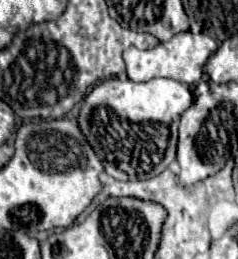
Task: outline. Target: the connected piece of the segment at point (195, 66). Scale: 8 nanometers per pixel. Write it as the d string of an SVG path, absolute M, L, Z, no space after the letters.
M202 25L202 30L197 34L193 34L189 28L187 31L179 33L179 35L173 35L169 41L159 43L159 45L153 47L153 49L141 51L141 49L137 49L137 47L129 47L129 49L123 53L123 59L125 59L125 65L127 65L127 75L129 75L129 79L131 79L131 81L137 81L137 83L143 83L143 81L151 81L151 79L155 79L155 77L167 77L167 79L175 79L175 81L185 83L185 85L197 83L197 81L201 79L201 75L203 75L205 61L207 61L209 55L213 55L215 49L217 49L217 43L215 43L211 37L203 37L201 41L195 41L195 37L193 37L206 36L205 34Z

